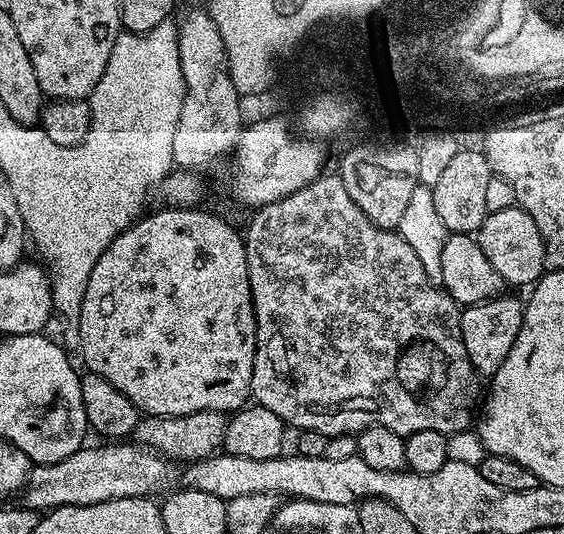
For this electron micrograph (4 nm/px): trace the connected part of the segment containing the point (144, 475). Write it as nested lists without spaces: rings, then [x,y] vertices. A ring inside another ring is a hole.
[[[126,440],[102,444],[106,446],[90,445],[83,445],[81,450],[56,464],[34,466],[20,491],[21,505],[28,510],[49,512],[57,506],[87,506],[121,498],[145,498],[170,478],[171,463],[144,446]]]

